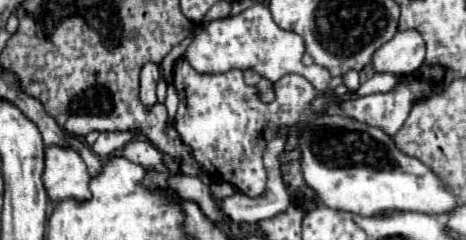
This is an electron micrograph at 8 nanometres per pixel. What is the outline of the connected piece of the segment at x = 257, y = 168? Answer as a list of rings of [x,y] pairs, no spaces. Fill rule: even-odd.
[[[181,59],[179,63],[175,63],[173,85],[175,85],[177,95],[179,95],[175,129],[179,133],[179,139],[191,149],[191,157],[195,159],[195,163],[209,177],[221,179],[221,181],[237,187],[241,193],[245,193],[249,197],[259,197],[265,191],[267,175],[265,175],[261,153],[263,153],[265,143],[275,137],[275,129],[281,125],[291,129],[291,125],[305,125],[307,121],[317,117],[311,111],[311,101],[319,95],[319,91],[315,87],[311,87],[311,83],[301,75],[285,75],[283,79],[279,79],[279,83],[273,85],[275,95],[277,95],[273,103],[261,103],[259,101],[257,87],[245,85],[243,71],[231,69],[227,73],[219,73],[219,75],[199,73],[187,63],[187,59]]]

